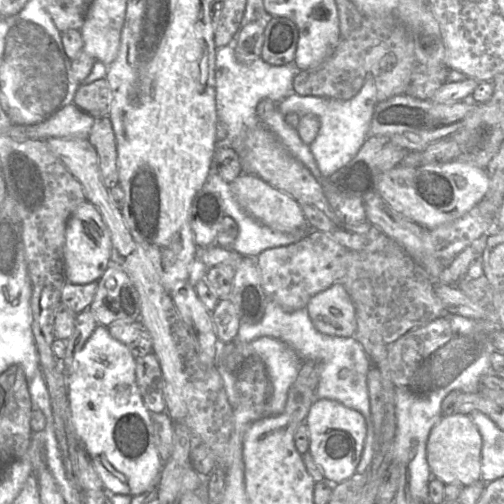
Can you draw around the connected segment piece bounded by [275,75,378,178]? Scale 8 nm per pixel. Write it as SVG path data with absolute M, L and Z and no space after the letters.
M368 75L358 94L350 100L292 94L277 103L275 109L284 116L289 113L296 113L300 118L314 115L319 120L318 134L309 146L321 175L327 178L357 155L368 137L377 103L375 81L372 75Z

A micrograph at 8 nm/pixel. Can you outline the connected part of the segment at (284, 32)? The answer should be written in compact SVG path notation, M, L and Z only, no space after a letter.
M271 17L264 30L261 58L273 66L292 65L299 40L295 23L286 17Z

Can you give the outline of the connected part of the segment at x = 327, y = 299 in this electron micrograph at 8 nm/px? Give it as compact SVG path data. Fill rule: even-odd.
M341 282L315 294L309 300L306 309L318 331L341 337L355 335L356 308Z

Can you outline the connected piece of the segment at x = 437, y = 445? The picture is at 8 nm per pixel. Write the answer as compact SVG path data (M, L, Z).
M453 413L443 415L431 429L426 454L432 476L445 485L456 483L463 486L481 480L482 437L468 415Z

